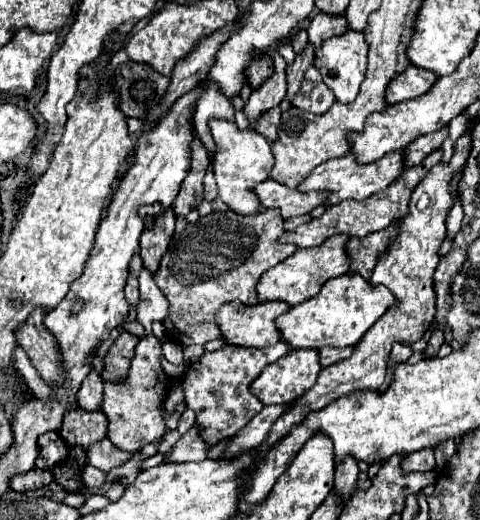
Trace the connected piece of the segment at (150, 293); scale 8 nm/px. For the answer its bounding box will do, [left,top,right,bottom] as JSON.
[138,270,168,336]

